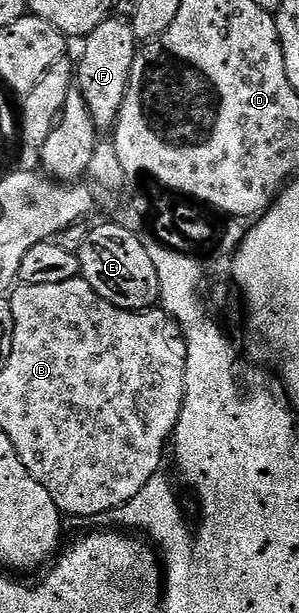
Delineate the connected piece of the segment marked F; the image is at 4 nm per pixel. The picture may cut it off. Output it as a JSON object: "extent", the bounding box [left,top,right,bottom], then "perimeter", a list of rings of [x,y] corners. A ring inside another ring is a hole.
{"extent":[77,18,137,129],"perimeter":[[[108,18],[88,34],[82,41],[83,53],[77,59],[77,90],[89,106],[96,129],[114,129],[125,94],[129,90],[129,74],[133,74],[133,62],[137,41],[130,19]]]}

